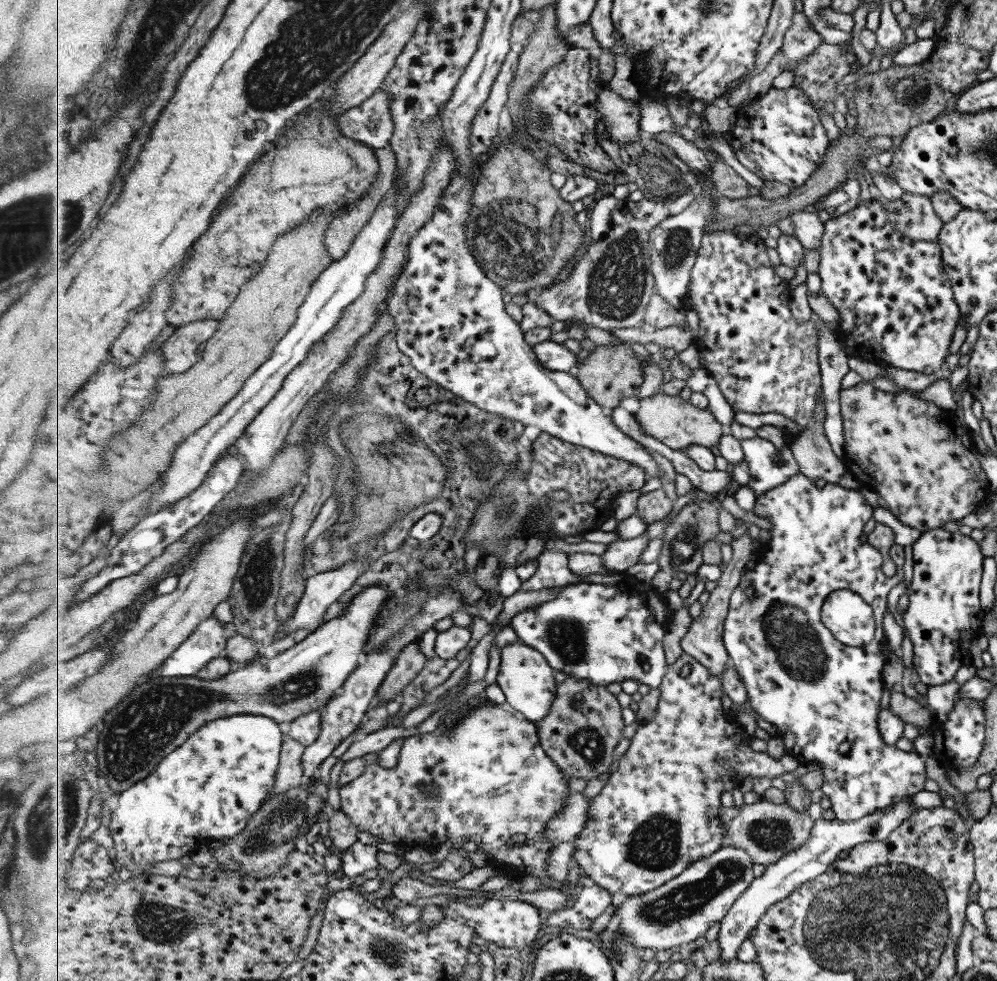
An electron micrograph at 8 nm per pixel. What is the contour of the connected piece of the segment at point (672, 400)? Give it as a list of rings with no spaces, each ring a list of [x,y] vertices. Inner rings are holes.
[[[664,392],[653,398],[640,400],[640,404],[641,408],[636,414],[646,431],[674,449],[688,449],[698,444],[714,448],[723,442],[723,436],[727,432],[727,427],[723,426],[710,408],[699,408],[680,395],[668,395]]]

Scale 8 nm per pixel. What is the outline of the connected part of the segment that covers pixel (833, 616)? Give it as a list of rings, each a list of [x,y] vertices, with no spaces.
[[[848,589],[831,592],[823,604],[822,621],[844,646],[863,647],[874,638],[872,607]]]

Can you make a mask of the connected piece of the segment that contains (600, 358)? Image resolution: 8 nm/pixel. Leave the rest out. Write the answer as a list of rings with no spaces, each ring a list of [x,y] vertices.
[[[630,344],[619,346],[598,345],[597,349],[588,356],[578,368],[576,375],[581,380],[584,388],[591,394],[592,399],[600,405],[610,409],[618,409],[622,400],[639,397],[647,376],[644,373],[644,362]]]

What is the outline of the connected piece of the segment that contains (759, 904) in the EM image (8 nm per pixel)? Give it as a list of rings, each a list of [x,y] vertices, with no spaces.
[[[906,796],[882,811],[876,811],[874,815],[864,816],[863,819],[852,823],[841,822],[837,819],[824,820],[822,817],[816,820],[812,838],[806,844],[803,844],[802,848],[796,849],[796,852],[790,852],[783,856],[779,863],[768,866],[764,875],[756,878],[750,889],[742,898],[738,899],[732,910],[724,917],[718,937],[722,942],[722,960],[728,960],[728,962],[736,960],[738,954],[740,954],[742,944],[746,942],[746,938],[750,938],[766,913],[776,906],[776,903],[788,899],[788,896],[794,894],[798,888],[826,872],[828,866],[837,859],[840,852],[850,850],[860,843],[884,840],[904,820],[912,816],[916,810],[912,796]]]

